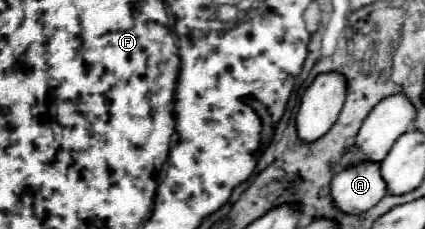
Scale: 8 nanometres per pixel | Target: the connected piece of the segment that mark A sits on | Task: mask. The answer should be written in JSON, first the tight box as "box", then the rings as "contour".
{"box":[331,161,387,213],"contour":[[[363,161],[349,165],[331,181],[331,195],[345,213],[361,213],[371,209],[387,195],[387,183],[381,177],[379,161]]]}

